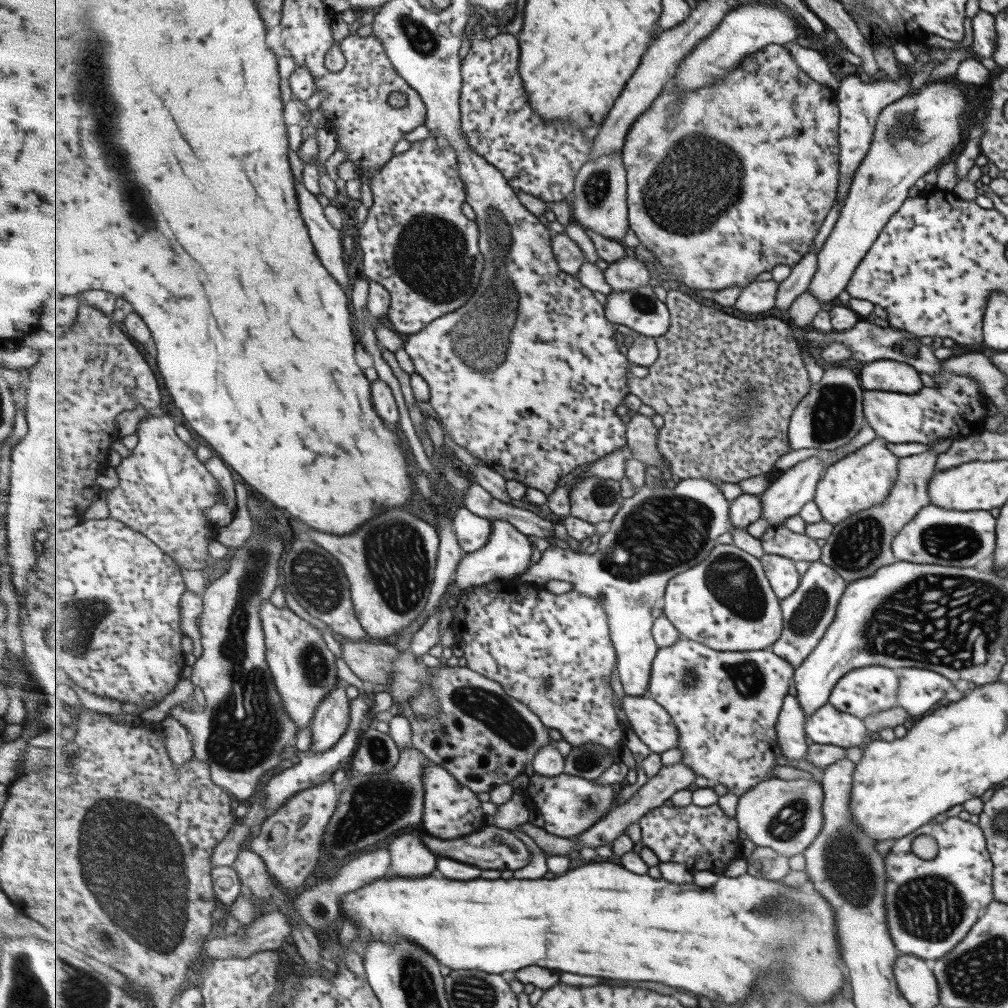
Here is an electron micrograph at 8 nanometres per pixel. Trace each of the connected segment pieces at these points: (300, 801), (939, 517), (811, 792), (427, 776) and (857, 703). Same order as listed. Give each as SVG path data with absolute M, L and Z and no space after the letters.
M329 779L318 786L301 790L268 817L262 824L260 833L251 841L251 849L263 857L269 873L289 893L303 886L319 862L325 843L325 831L338 806L337 787L338 784Z
M927 503L893 538L891 551L899 561L939 564L955 568L983 565L992 557L995 545L995 519L988 511L959 512Z
M773 777L757 784L738 799L736 819L741 830L757 847L769 847L791 858L807 851L820 834L824 824L823 800L824 792L817 781Z
M430 761L423 774L423 785L425 791L423 827L424 832L431 837L455 840L472 835L473 832L488 826L488 815L485 814L479 796L472 789L462 785L448 769Z
M885 666L855 668L855 670L845 672L835 682L829 692L827 702L837 710L863 720L868 714L897 706L897 700L895 700L897 685L899 685L899 682L897 682L895 669L885 668Z

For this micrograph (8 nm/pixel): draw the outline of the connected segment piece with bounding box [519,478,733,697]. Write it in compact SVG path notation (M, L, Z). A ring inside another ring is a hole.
M678 478L671 484L662 482L654 488L645 484L623 503L622 510L611 522L609 531L600 536L596 553L578 554L570 549L550 546L540 560L526 574L519 576L519 579L541 586L545 586L549 580L567 581L573 585L572 590L603 599L613 643L616 645L622 688L629 696L648 696L652 666L660 650L653 634L656 619L651 614L651 608L661 606L666 589L675 576L705 561L718 546L720 537L733 527L730 522L731 502L727 501L716 484L703 478Z

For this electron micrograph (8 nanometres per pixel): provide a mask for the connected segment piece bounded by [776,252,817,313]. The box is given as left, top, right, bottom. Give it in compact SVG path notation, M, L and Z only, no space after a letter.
M817 252L807 253L801 262L792 267L792 273L787 280L780 282L777 293L776 308L781 312L788 312L799 295L809 290L813 275L817 269Z

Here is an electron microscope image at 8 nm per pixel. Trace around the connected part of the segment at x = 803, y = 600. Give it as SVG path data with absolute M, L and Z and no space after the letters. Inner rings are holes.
M813 561L802 575L799 589L789 598L781 600L784 609L784 632L781 638L771 648L785 660L791 661L795 668L805 662L812 655L813 648L824 638L825 630L836 618L837 603L844 594L845 582L843 578L821 561Z

